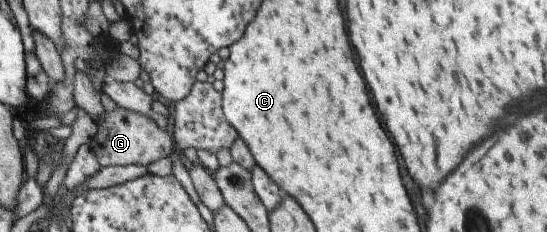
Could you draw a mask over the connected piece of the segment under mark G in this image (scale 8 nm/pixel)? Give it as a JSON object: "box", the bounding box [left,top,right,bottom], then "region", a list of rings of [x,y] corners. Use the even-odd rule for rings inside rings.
{"box":[94,107,174,167],"region":[[[121,107],[105,111],[105,114],[97,119],[97,125],[98,132],[94,138],[100,146],[97,144],[95,148],[95,160],[101,167],[131,164],[143,164],[146,167],[160,158],[165,158],[174,148],[172,135],[165,130],[159,130],[152,117],[141,116]]]}

